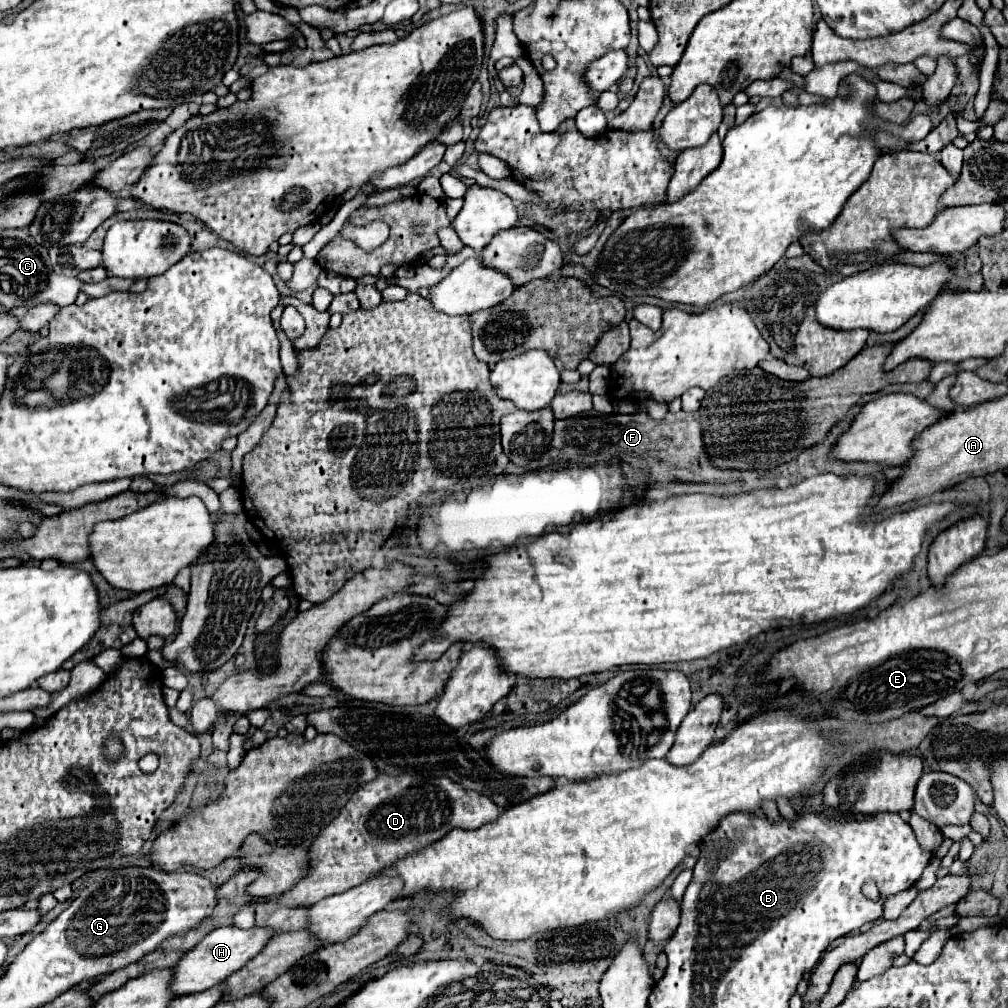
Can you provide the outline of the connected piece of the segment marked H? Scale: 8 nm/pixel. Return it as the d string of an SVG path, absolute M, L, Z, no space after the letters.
M226 926L226 928L216 928L212 930L194 950L190 950L178 966L174 968L174 994L192 994L198 990L206 990L210 986L216 986L218 982L226 980L230 974L246 966L254 956L258 956L264 946L272 940L276 932L272 928L262 928L262 926L252 926L248 930L242 930L238 926Z

